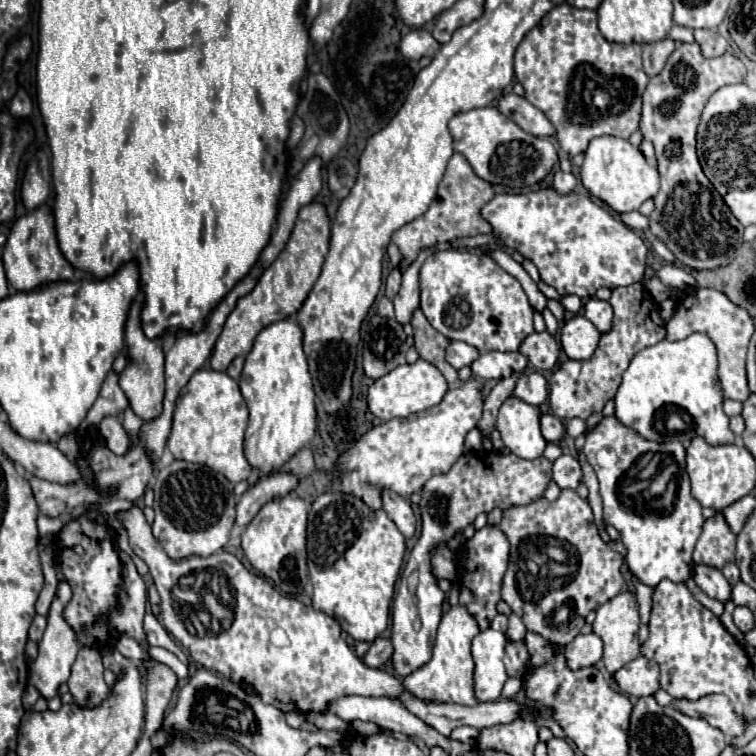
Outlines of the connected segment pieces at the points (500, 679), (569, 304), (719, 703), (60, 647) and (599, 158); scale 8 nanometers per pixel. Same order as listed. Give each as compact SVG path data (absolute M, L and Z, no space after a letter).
M483 630L473 638L471 654L475 663L474 693L479 702L495 702L501 696L507 672L503 664L505 634L497 630Z
M565 296L565 298L561 300L561 304L563 304L565 310L571 312L571 314L579 314L581 308L583 308L583 302L581 302L579 296Z
M723 694L705 696L695 702L675 700L673 704L691 718L705 718L711 726L719 728L727 736L741 736L745 732L745 718L735 712L733 702Z
M63 580L59 582L59 588L57 588L57 596L51 604L51 610L47 614L47 628L45 628L45 634L43 634L43 640L39 642L39 656L37 660L31 664L29 668L29 682L39 690L39 694L45 698L45 700L51 700L59 694L59 686L65 684L69 680L69 674L71 674L71 666L75 662L75 656L79 652L79 644L77 644L77 638L75 638L75 632L69 628L69 624L61 618L61 612L65 608L65 604L71 600L71 588L69 584L65 584Z
M599 136L597 140L591 140L589 148L585 150L585 162L581 166L581 182L595 198L603 200L615 212L623 214L639 210L639 206L645 200L657 194L659 172L655 166L647 162L647 158L641 154L637 146L629 144L629 140L615 136Z

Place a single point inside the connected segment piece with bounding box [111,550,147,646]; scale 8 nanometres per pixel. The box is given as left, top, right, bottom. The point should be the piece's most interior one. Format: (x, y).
(129, 620)

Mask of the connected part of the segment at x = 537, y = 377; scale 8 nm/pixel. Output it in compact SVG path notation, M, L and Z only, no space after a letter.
M539 372L521 374L521 378L517 380L517 386L515 386L513 396L521 398L527 404L541 406L547 400L547 396L549 396L547 378L543 374L539 374Z

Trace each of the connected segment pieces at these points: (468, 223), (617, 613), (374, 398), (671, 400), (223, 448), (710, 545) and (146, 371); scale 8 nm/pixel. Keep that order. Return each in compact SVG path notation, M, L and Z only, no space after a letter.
M455 152L449 160L449 164L447 164L445 176L439 182L437 198L431 202L429 210L423 216L419 216L417 220L399 228L391 238L401 252L399 270L405 272L417 260L419 252L429 248L429 246L435 246L435 244L441 244L441 242L451 242L451 240L457 240L457 238L477 236L477 234L491 234L493 226L481 216L481 208L493 196L495 196L493 186L473 172L471 164L465 160L463 154Z
M621 592L613 600L609 600L603 606L597 608L597 616L595 616L595 622L593 622L593 632L605 644L603 664L611 674L639 656L639 638L637 638L639 624L641 624L641 620L639 620L639 604L637 604L635 594L631 594L631 592Z
M417 360L415 364L397 366L389 374L375 380L373 386L369 388L367 404L369 404L369 410L373 412L373 416L387 422L387 420L393 420L393 418L407 418L415 412L437 406L443 400L445 392L447 392L447 382L441 376L441 372L425 360Z
M695 332L679 342L665 338L631 360L615 394L615 416L647 440L703 436L713 446L733 444L735 434L729 428L729 416L723 412L725 396L717 366L717 348L707 334Z
M197 370L187 386L179 392L173 416L173 430L167 446L177 460L205 464L237 484L253 474L253 466L243 454L243 434L247 428L247 420L249 408L245 398L241 396L239 382L225 372Z
M717 512L703 524L703 532L693 552L693 562L723 568L727 562L733 560L735 560L735 534L729 530L725 518Z
M137 294L135 300L131 302L129 314L127 314L127 324L125 324L125 342L129 346L129 354L131 354L131 364L127 364L127 368L121 372L119 376L119 386L125 392L131 410L143 420L143 422L151 422L157 416L161 416L161 408L163 408L163 394L165 394L165 380L163 380L163 340L147 340L145 334L141 332L141 322L139 322L139 314L143 308L143 296Z

